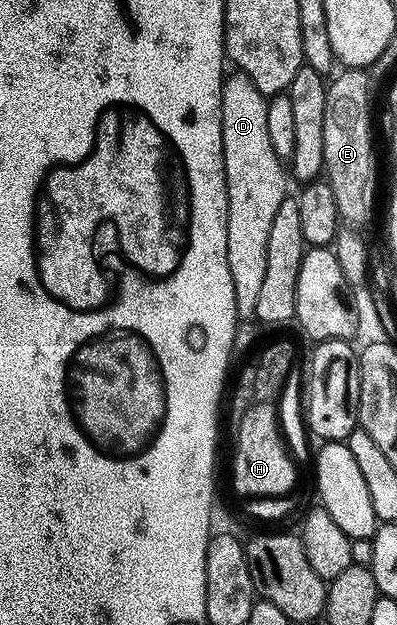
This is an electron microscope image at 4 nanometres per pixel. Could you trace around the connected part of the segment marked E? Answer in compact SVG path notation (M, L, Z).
M344 67L339 77L327 85L325 98L325 154L323 172L336 199L338 219L347 226L360 226L371 220L375 212L375 191L379 188L379 172L375 169L375 144L371 141L371 80L362 68Z

